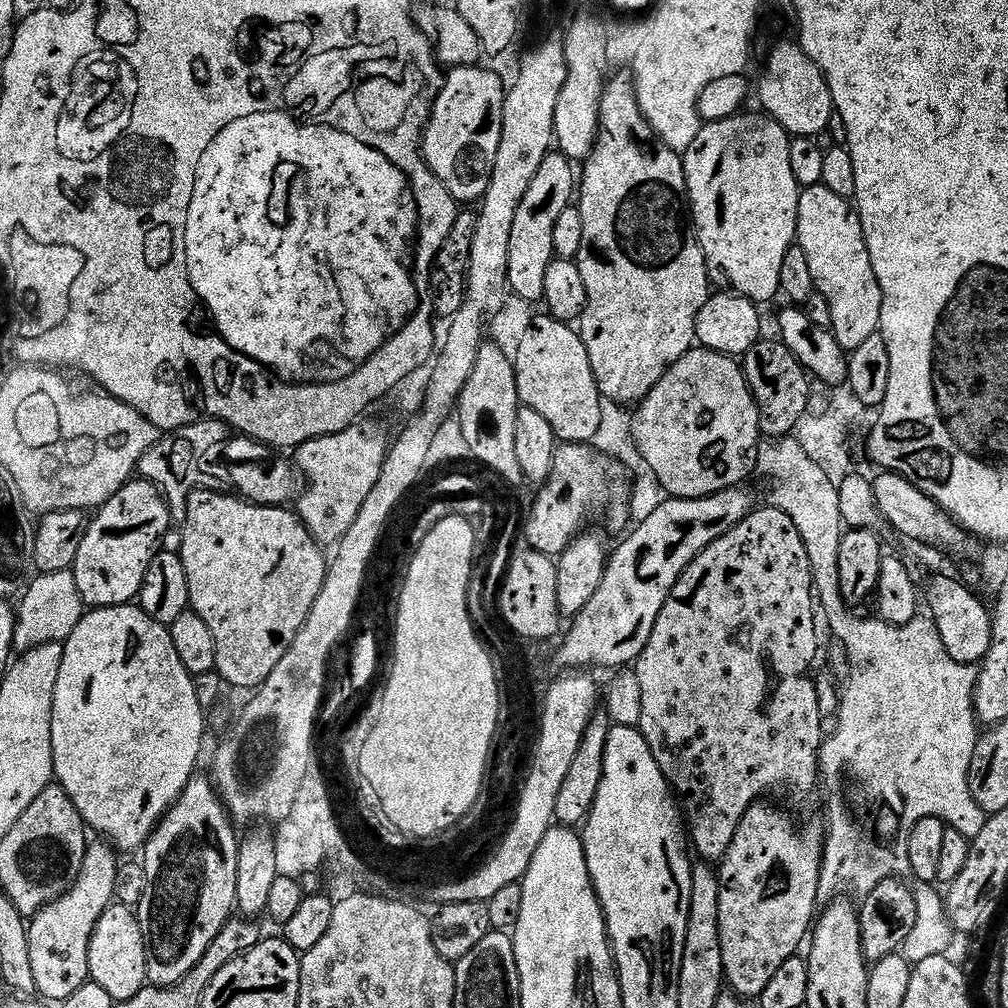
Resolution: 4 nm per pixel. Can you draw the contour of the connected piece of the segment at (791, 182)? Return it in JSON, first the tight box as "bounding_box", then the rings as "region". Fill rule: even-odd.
{"bounding_box":[682,112,802,306],"region":[[[747,112],[705,123],[698,138],[694,138],[694,142],[682,153],[682,159],[688,183],[690,219],[696,243],[706,258],[709,281],[717,289],[764,306],[767,300],[778,296],[786,250],[797,243],[798,202],[802,189],[794,178],[794,169],[790,167],[792,140],[788,131],[767,114]]]}

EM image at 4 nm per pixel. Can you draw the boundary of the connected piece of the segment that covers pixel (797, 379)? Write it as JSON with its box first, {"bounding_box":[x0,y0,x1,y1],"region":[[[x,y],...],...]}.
{"bounding_box":[742,339,810,438],"region":[[[761,339],[742,358],[744,377],[756,400],[760,415],[760,431],[768,438],[788,438],[796,431],[796,424],[804,419],[808,408],[808,383],[810,377],[804,367],[790,354],[779,339]]]}

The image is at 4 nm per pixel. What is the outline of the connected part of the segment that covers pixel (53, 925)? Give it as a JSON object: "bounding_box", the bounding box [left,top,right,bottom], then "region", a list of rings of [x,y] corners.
{"bounding_box":[28,843,120,1002],"region":[[[89,843],[74,886],[70,886],[61,900],[50,902],[50,906],[31,917],[28,924],[34,986],[37,993],[48,1000],[62,1002],[70,998],[74,990],[89,983],[88,943],[98,926],[98,918],[102,918],[105,910],[117,899],[116,879],[120,876],[120,868],[116,865],[117,853],[104,844]]]}

